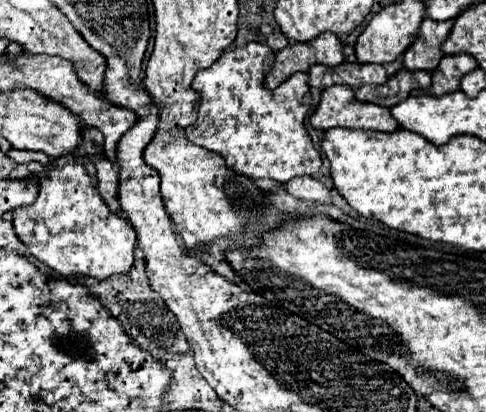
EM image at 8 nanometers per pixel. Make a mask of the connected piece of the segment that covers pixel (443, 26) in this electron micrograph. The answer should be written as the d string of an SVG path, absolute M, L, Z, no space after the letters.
M425 16L415 42L403 54L405 66L409 70L435 70L439 66L439 60L443 58L441 44L449 36L451 26L453 20L435 22L429 16Z

